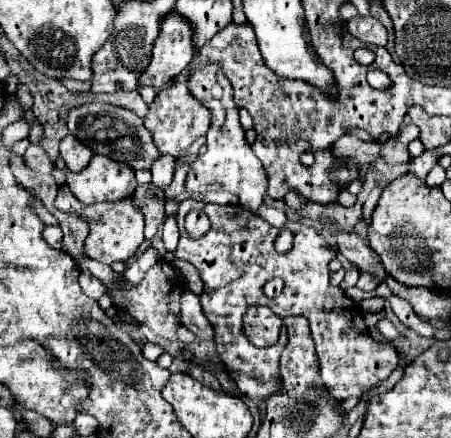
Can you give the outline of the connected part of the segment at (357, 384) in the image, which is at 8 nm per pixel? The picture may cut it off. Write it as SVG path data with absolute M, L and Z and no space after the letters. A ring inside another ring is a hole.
M185 200L179 206L177 212L177 226L179 226L179 244L175 250L175 256L181 260L191 262L205 284L205 290L201 294L201 304L203 304L203 312L209 318L209 322L215 326L215 342L217 342L217 354L221 356L221 360L225 362L227 370L231 372L233 380L237 382L239 390L249 396L255 402L267 400L271 394L275 394L279 390L279 356L281 350L287 342L287 330L285 326L281 328L279 340L271 346L255 346L247 334L243 332L243 312L247 312L247 308L251 306L269 306L279 318L285 318L289 314L297 314L297 316L305 316L309 320L311 326L311 336L317 348L317 358L319 358L319 366L321 366L321 378L325 382L325 386L329 388L329 392L337 398L337 400L347 400L349 396L363 396L369 390L373 390L379 382L387 380L389 374L397 368L399 358L397 352L391 344L383 344L383 342L375 342L371 338L369 332L357 332L355 330L355 318L359 316L357 306L353 304L351 298L345 296L345 292L341 288L331 286L329 282L329 270L327 264L337 256L335 250L331 250L327 246L327 242L323 240L323 236L317 234L315 228L305 226L301 222L289 222L289 230L295 232L295 246L287 252L287 254L279 254L275 250L275 238L279 236L279 228L273 228L265 222L265 230L257 230L259 228L259 218L257 214L247 212L241 206L221 206L221 204L209 204L209 202L199 202L199 200ZM199 208L201 212L205 212L211 220L211 230L201 236L201 238L189 238L183 230L183 220L187 216L189 210ZM273 278L283 278L285 288L277 298L267 298L263 294L263 286L265 282L273 280Z

